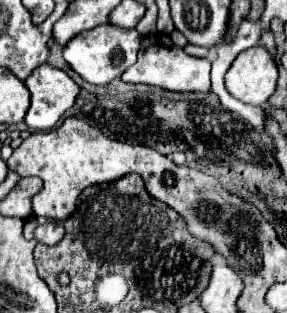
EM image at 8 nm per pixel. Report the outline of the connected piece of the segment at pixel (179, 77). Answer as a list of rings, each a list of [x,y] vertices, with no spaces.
[[[151,34],[141,38],[139,58],[133,66],[129,66],[123,72],[121,78],[125,82],[153,84],[167,90],[175,90],[175,92],[205,92],[207,94],[211,88],[209,72],[211,72],[211,62],[207,58],[189,56],[183,48],[175,46],[167,34]]]

